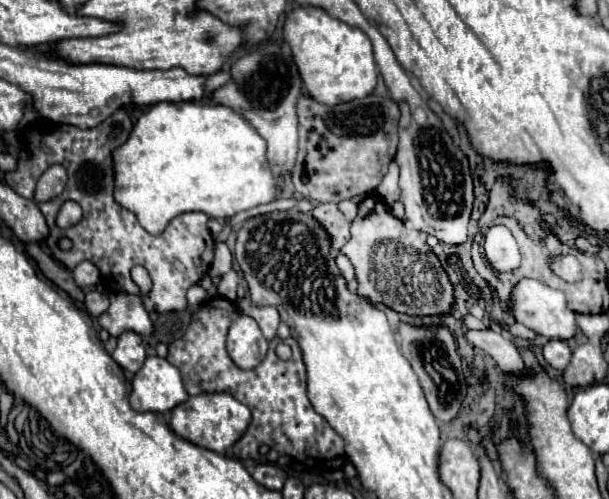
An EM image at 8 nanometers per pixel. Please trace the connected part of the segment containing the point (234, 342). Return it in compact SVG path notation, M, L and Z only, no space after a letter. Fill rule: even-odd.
M240 314L228 330L228 354L236 366L250 370L258 366L268 350L268 340L262 336L254 318Z

